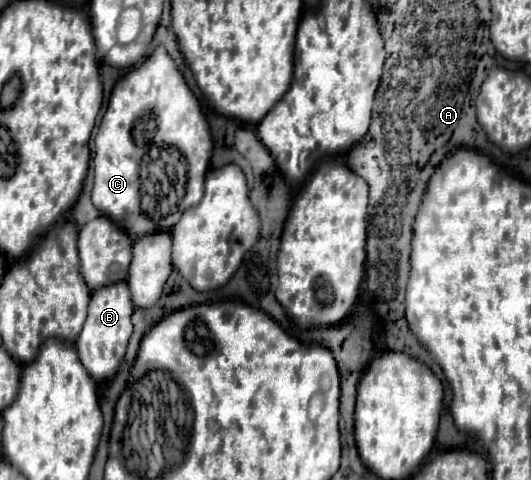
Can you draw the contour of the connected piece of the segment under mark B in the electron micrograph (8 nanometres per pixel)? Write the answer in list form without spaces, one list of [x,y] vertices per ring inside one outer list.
[[[124,280],[114,282],[110,286],[102,286],[92,292],[92,298],[88,304],[88,318],[76,340],[76,350],[78,350],[82,364],[86,366],[88,374],[96,382],[110,380],[116,374],[116,370],[126,354],[126,346],[128,346],[130,334],[132,334],[132,322],[130,322],[132,312],[134,312],[134,304],[132,304],[130,290]]]

